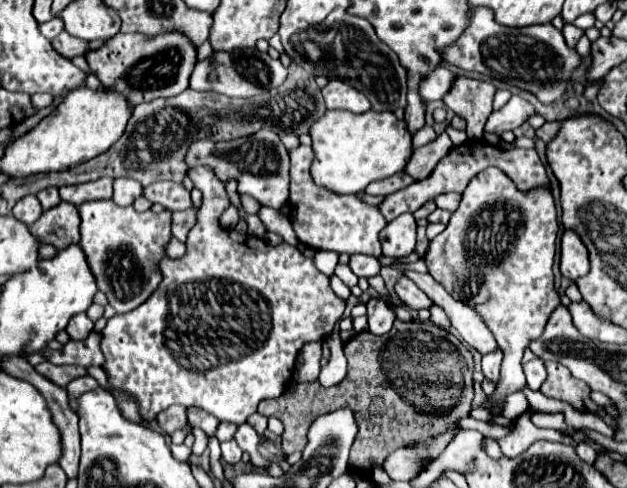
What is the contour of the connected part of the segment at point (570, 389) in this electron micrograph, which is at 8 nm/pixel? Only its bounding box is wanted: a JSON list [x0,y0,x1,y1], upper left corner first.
[541,362,589,410]

